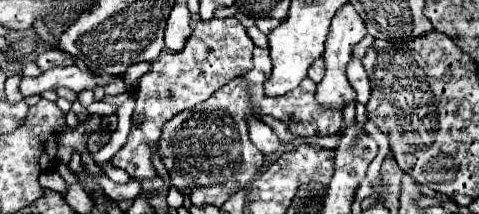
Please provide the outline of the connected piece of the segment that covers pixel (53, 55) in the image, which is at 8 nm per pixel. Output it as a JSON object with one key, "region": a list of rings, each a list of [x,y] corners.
{"region":[[[49,49],[49,51],[43,51],[39,53],[39,57],[35,59],[37,67],[41,71],[47,71],[47,69],[53,69],[53,67],[65,67],[65,65],[73,65],[73,59],[63,53],[63,51],[57,51],[57,49]]]}

